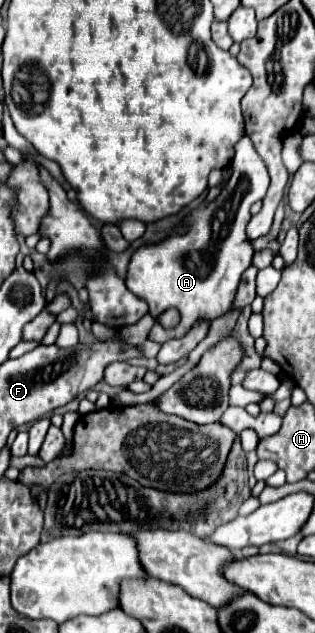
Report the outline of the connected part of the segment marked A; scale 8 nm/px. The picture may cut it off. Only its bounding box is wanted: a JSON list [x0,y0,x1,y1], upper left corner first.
[125,135,269,345]

